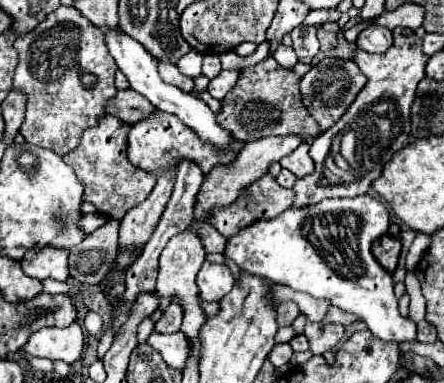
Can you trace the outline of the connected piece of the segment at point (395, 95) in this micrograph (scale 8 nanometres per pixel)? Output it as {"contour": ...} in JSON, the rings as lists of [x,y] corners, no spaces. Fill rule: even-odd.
{"contour":[[[404,27],[394,29],[394,45],[386,53],[372,55],[362,49],[356,51],[354,63],[368,77],[368,83],[364,85],[360,95],[354,99],[354,103],[348,107],[348,111],[310,145],[310,157],[314,159],[316,167],[312,175],[300,177],[294,183],[292,189],[296,197],[294,197],[292,207],[296,209],[308,207],[330,197],[358,197],[370,189],[372,181],[382,175],[382,167],[392,159],[392,155],[410,143],[410,105],[416,95],[416,85],[424,77],[426,61],[428,57],[422,53],[422,39],[416,37],[412,29],[404,29]],[[344,131],[358,133],[358,151],[362,153],[364,175],[352,181],[350,185],[344,185],[344,183],[330,185],[324,181],[324,159],[330,153],[332,139]]]}

